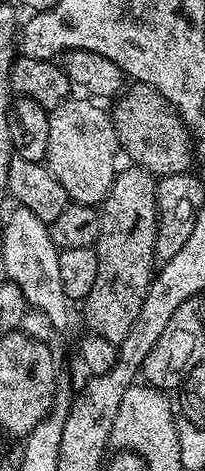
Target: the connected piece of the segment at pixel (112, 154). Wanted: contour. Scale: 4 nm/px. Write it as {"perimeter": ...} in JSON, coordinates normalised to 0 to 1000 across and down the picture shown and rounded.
{"perimeter":[[[332,208],[239,238],[239,318],[229,357],[317,395],[317,412],[351,433],[498,435],[571,372],[561,338],[590,316],[546,248],[478,229],[459,210]]]}

